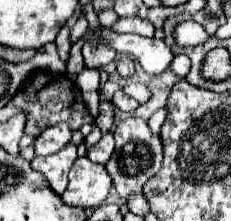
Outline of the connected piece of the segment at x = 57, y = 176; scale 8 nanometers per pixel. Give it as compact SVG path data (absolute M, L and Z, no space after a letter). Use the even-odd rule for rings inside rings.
M69 143L57 155L35 157L31 161L31 167L47 179L49 187L57 195L63 195L63 191L67 189L67 173L69 173L75 159L77 159L77 147L73 143Z

